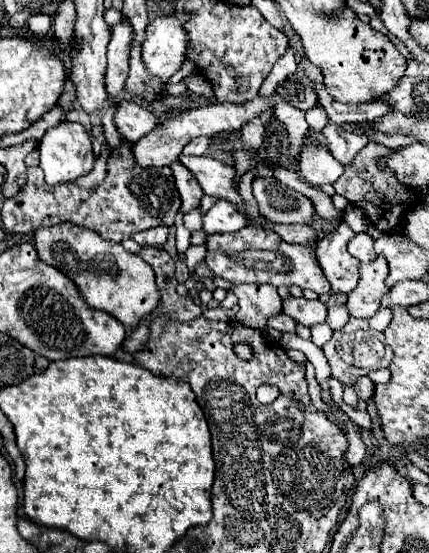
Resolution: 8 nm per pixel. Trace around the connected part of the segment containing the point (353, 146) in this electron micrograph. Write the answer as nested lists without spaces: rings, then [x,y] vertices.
[[[335,123],[327,125],[321,131],[321,135],[323,135],[323,141],[327,143],[327,147],[331,149],[331,153],[337,155],[343,165],[349,165],[353,161],[355,153],[369,141],[365,135],[353,135],[351,131],[343,131]]]

